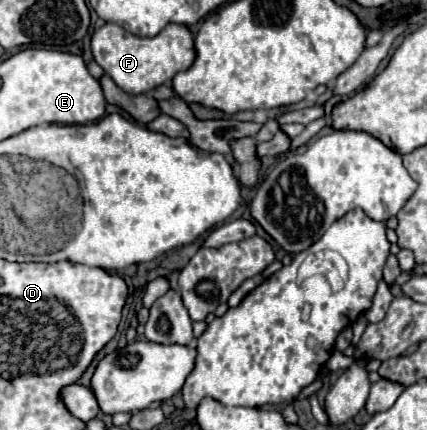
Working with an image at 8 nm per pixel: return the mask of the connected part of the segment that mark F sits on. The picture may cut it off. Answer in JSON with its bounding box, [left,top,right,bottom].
[91,23,195,93]

